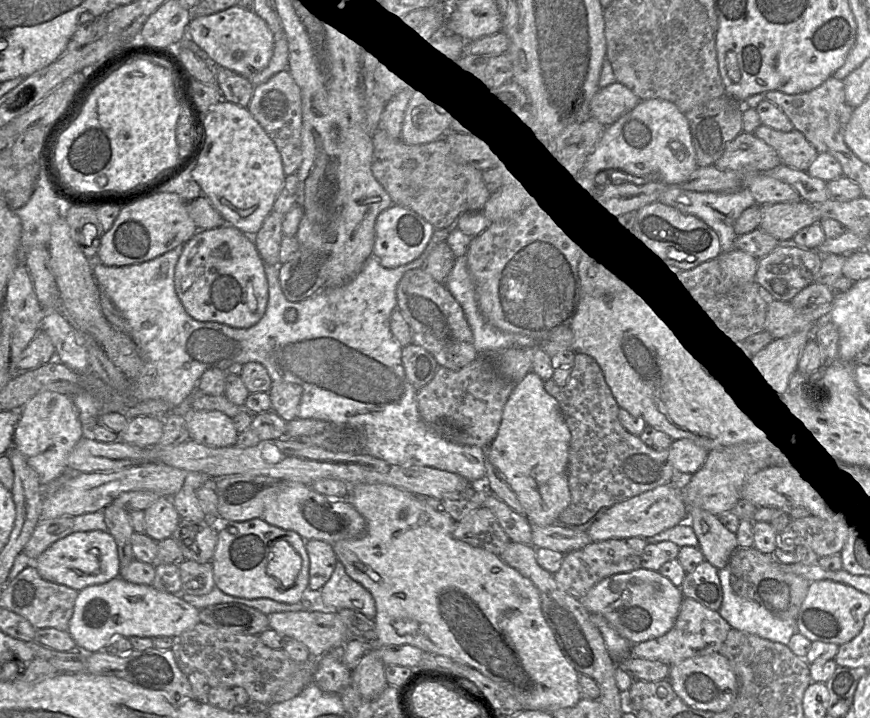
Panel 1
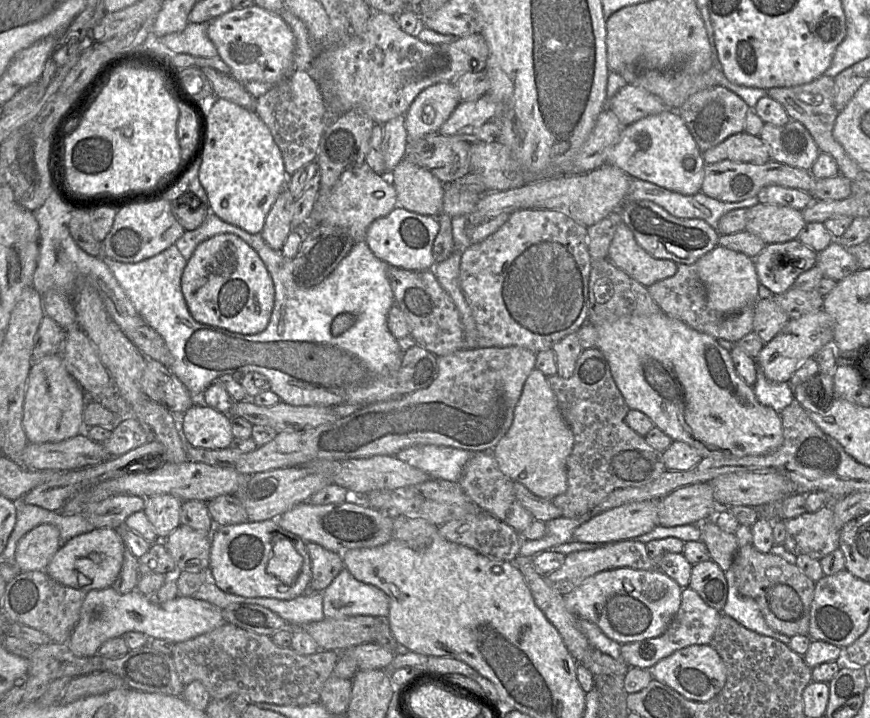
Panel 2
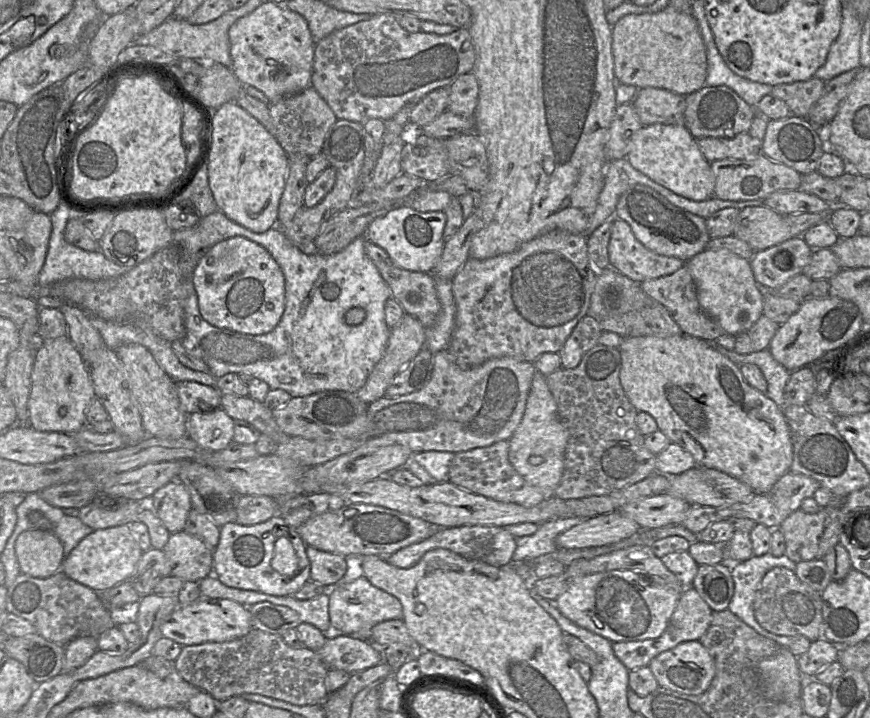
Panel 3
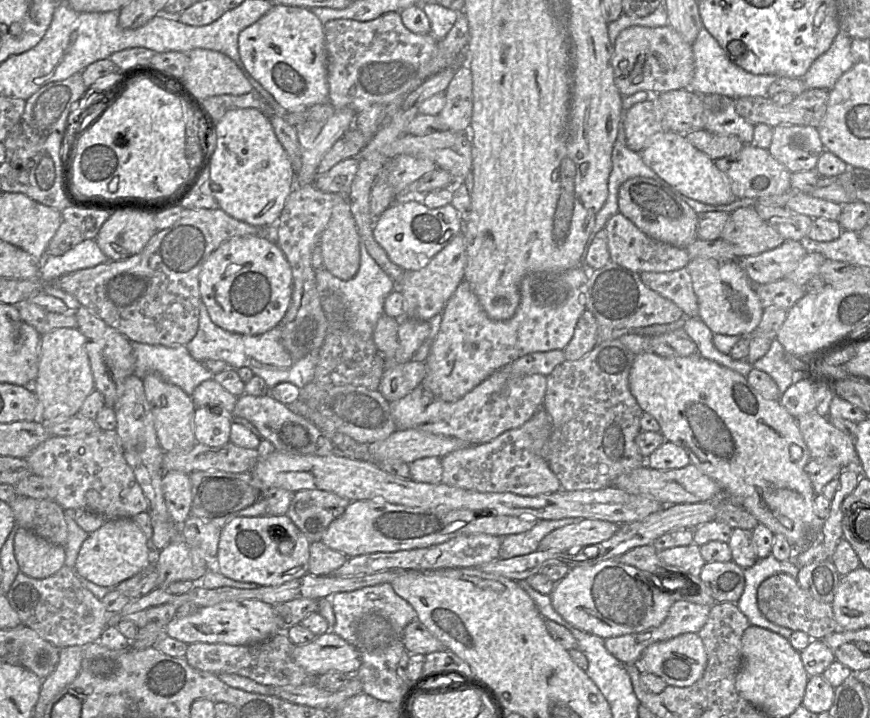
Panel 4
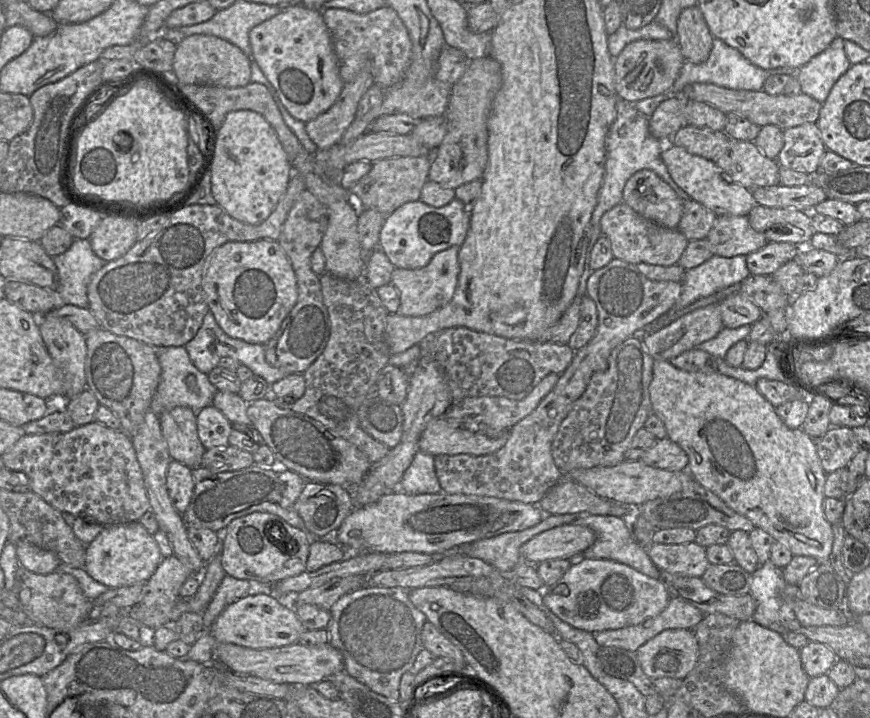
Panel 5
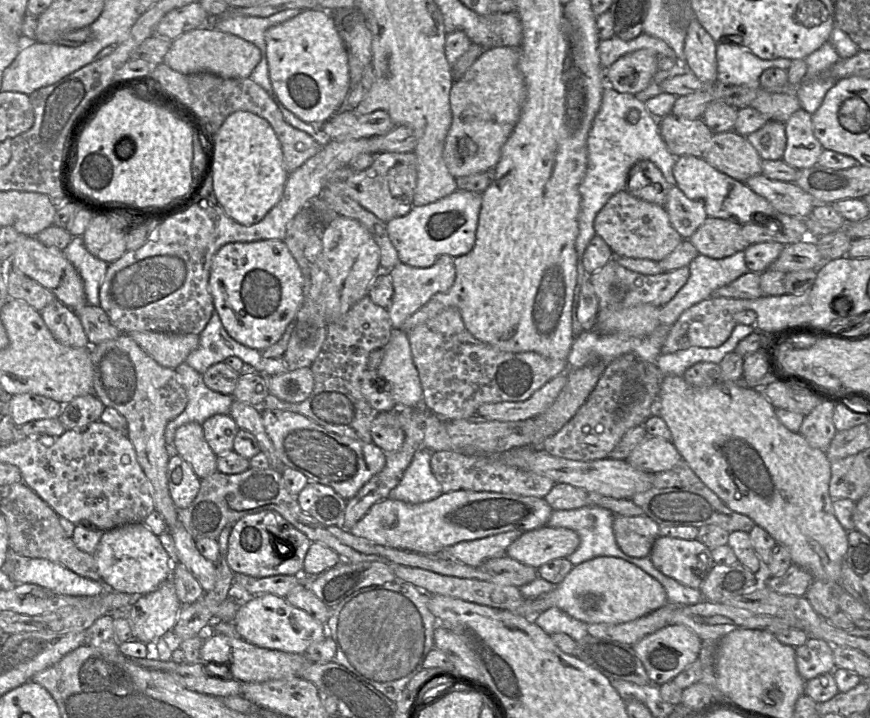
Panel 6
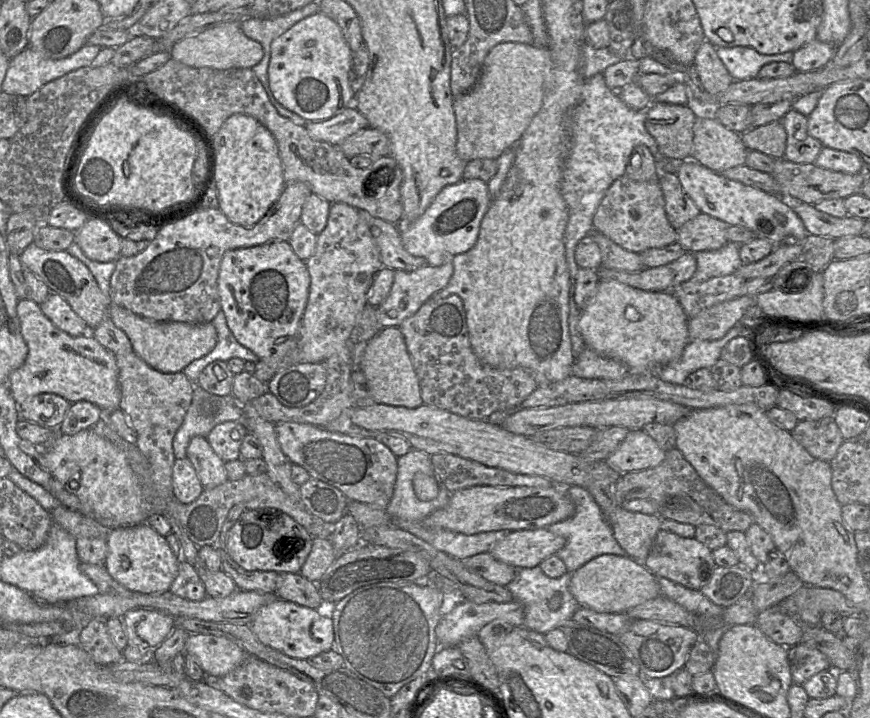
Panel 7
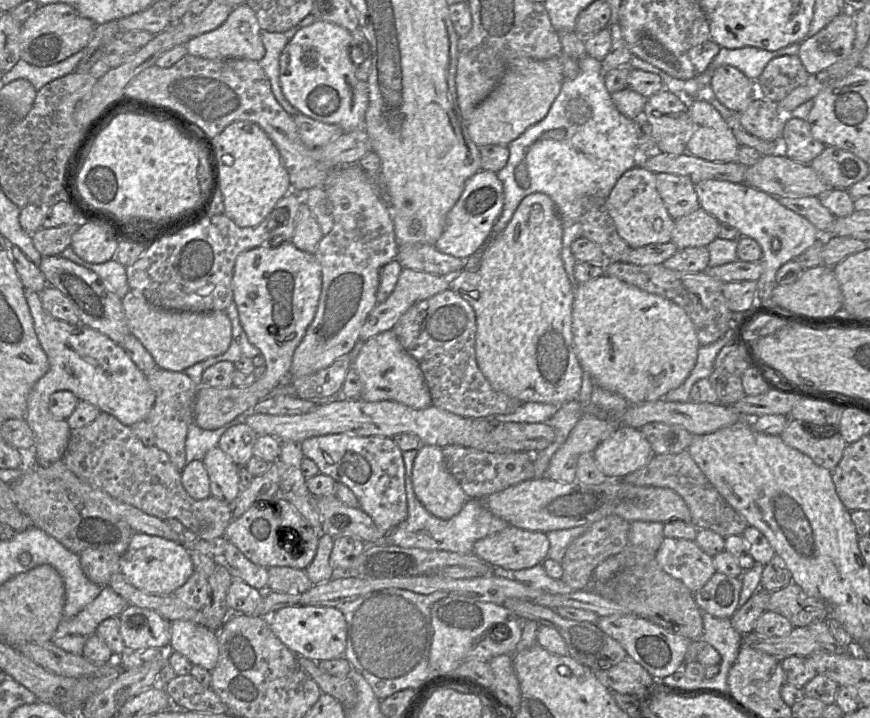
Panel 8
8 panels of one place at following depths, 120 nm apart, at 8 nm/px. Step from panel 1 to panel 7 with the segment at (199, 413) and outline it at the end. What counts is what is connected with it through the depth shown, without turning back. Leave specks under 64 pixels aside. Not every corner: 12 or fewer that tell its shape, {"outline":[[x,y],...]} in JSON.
{"outline":[[242,421],[217,424],[206,436],[225,462],[240,458]]}

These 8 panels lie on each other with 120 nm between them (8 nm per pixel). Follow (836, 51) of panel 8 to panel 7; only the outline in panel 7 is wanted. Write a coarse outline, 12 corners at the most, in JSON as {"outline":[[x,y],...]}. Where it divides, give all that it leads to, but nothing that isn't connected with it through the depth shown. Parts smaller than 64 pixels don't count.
{"outline":[[816,39],[795,51],[796,73],[830,64],[835,46]]}

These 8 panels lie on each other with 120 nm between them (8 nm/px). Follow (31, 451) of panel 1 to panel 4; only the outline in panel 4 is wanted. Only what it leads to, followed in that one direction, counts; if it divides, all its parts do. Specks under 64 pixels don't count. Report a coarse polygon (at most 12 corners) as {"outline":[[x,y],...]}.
{"outline":[[78,328],[40,336],[31,388],[42,422],[78,414],[95,390]]}

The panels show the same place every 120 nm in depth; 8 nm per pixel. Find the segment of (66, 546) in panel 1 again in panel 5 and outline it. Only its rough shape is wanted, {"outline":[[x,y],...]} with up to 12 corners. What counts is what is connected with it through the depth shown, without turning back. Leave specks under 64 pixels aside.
{"outline":[[139,522],[104,526],[84,570],[108,588],[145,584],[163,556]]}

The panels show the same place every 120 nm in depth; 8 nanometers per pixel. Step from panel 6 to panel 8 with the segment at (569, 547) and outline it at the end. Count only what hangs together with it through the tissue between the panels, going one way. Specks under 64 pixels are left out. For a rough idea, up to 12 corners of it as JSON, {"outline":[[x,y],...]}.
{"outline":[[508,525],[472,553],[511,573],[542,564],[546,533]]}

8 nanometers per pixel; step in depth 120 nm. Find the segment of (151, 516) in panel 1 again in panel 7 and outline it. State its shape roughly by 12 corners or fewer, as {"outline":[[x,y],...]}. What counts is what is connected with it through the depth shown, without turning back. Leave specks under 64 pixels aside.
{"outline":[[188,458],[175,459],[173,494],[183,504],[204,487]]}

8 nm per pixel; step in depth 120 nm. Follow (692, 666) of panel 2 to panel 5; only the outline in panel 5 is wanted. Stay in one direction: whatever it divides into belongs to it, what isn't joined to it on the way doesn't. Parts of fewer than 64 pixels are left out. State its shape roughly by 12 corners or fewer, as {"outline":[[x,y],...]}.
{"outline":[[668,629],[637,651],[651,679],[685,679],[699,657],[691,629]]}

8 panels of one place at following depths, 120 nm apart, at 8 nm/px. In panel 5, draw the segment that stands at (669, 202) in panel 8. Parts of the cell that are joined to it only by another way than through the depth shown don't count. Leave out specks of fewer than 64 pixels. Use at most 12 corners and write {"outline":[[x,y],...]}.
{"outline":[[684,200],[677,229],[690,240],[704,239],[717,215]]}

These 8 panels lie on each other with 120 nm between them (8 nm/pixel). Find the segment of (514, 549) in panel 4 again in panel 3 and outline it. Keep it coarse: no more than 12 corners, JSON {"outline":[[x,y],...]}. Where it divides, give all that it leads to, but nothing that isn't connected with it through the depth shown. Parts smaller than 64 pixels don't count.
{"outline":[[563,517],[516,538],[513,563],[558,549],[556,537],[590,517]]}

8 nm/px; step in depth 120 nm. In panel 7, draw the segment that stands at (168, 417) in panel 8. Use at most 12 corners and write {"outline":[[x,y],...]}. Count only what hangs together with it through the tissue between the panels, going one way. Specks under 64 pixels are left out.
{"outline":[[115,354],[119,409],[172,492],[173,438],[193,398],[184,372]]}

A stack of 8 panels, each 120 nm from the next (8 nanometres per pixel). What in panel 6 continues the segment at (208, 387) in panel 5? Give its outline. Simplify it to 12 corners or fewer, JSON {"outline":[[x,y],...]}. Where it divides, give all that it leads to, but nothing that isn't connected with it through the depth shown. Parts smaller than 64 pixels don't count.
{"outline":[[183,362],[175,369],[187,405],[169,421],[165,442],[174,452],[178,427],[228,414],[234,401],[208,388],[203,375]]}

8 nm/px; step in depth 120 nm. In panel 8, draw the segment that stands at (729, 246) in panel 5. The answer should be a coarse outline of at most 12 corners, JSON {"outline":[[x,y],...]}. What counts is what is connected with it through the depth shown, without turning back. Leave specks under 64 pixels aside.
{"outline":[[703,208],[674,220],[678,249],[707,247],[720,222]]}

